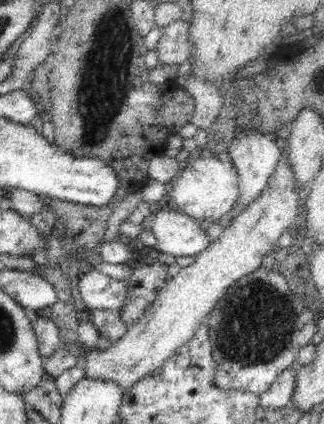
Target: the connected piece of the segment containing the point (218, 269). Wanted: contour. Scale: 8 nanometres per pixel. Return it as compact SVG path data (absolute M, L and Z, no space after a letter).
M283 148L274 173L268 179L267 189L260 195L260 198L256 199L254 203L250 203L241 212L237 211L235 218L223 224L223 232L217 240L210 242L208 247L197 255L192 264L181 268L178 275L172 276L164 283L164 287L160 288L156 299L146 307L146 311L138 317L136 323L131 325L123 336L118 338L118 341L112 343L108 349L89 349L85 352L81 364L86 378L112 381L122 390L130 390L137 382L156 372L181 345L184 345L195 334L198 326L206 321L218 300L235 281L260 268L262 257L277 249L276 241L295 223L297 215L303 208L299 200L300 188L297 186L287 155L287 150Z

